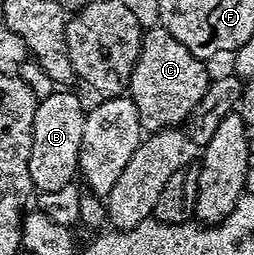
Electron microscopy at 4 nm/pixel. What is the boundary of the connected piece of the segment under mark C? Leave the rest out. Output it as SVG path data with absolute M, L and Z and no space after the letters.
M158 25L144 30L141 53L131 74L129 98L137 105L139 120L144 132L170 131L186 124L197 101L205 97L209 74L208 64L197 58L177 37Z

